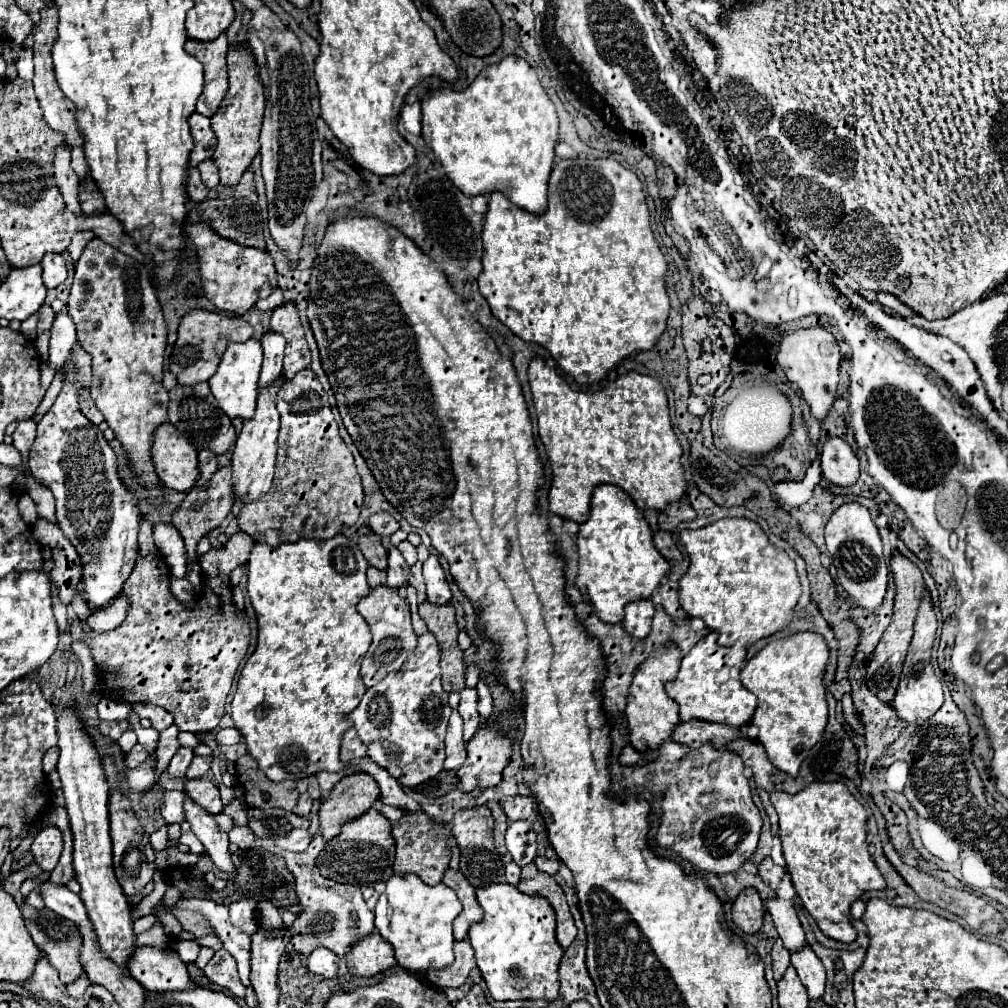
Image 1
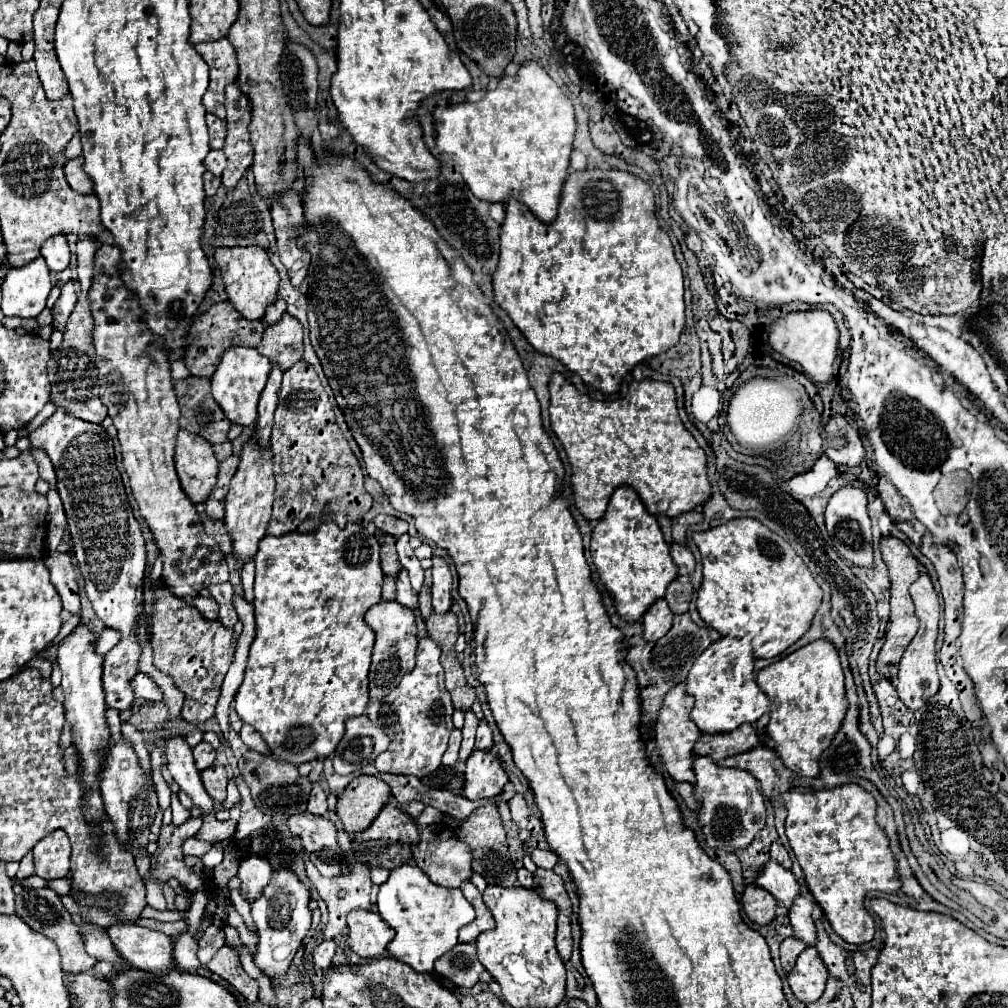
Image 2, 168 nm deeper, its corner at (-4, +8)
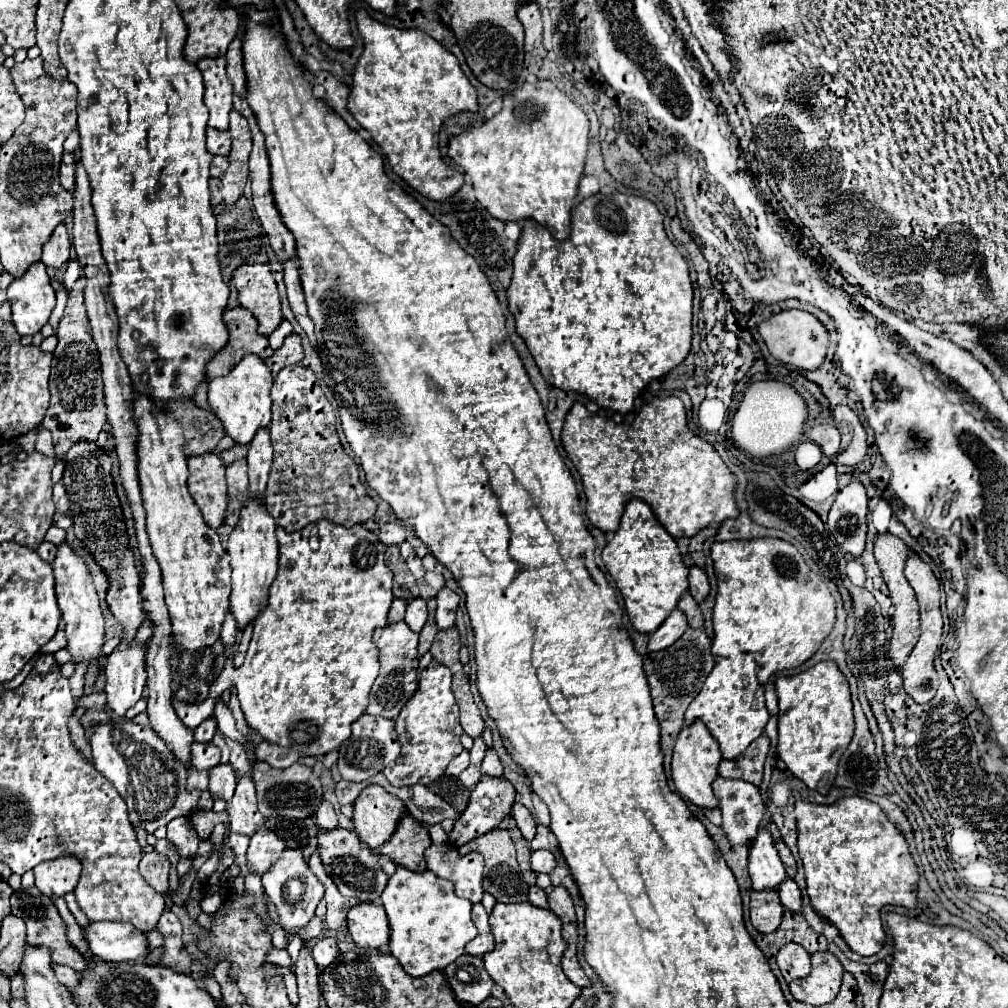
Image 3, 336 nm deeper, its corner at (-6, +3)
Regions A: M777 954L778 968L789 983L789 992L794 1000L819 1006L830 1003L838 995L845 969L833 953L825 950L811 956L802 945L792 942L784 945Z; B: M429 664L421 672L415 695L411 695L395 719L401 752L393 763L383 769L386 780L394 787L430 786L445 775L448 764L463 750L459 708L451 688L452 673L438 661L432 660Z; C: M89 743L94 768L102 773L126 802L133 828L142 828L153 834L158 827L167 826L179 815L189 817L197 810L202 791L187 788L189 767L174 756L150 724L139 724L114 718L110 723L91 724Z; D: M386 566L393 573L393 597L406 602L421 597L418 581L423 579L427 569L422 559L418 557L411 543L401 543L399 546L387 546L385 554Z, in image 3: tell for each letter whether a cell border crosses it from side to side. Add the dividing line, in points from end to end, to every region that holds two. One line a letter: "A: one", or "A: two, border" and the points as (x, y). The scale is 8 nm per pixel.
A: two, border (811, 956), (810, 972), (789, 983)
B: one
C: one
D: two, border (399, 546), (401, 556), (416, 580)

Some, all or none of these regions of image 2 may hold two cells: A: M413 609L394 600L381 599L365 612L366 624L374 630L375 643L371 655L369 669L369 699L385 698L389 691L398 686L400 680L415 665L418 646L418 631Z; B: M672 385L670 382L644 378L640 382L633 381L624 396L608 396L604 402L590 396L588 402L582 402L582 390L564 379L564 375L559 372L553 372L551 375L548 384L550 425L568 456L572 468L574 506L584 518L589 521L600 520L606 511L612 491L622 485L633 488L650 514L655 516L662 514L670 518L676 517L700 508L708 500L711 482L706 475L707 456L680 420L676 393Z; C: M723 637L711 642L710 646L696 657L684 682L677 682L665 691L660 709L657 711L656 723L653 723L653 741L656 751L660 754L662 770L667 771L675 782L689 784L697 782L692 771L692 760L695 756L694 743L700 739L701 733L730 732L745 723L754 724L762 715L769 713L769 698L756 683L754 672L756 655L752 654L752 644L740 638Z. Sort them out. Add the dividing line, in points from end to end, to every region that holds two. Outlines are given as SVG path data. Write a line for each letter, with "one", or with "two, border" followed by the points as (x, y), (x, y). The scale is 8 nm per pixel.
A: one
B: one
C: two, border (685, 680), (685, 690), (694, 698), (689, 717), (701, 732)

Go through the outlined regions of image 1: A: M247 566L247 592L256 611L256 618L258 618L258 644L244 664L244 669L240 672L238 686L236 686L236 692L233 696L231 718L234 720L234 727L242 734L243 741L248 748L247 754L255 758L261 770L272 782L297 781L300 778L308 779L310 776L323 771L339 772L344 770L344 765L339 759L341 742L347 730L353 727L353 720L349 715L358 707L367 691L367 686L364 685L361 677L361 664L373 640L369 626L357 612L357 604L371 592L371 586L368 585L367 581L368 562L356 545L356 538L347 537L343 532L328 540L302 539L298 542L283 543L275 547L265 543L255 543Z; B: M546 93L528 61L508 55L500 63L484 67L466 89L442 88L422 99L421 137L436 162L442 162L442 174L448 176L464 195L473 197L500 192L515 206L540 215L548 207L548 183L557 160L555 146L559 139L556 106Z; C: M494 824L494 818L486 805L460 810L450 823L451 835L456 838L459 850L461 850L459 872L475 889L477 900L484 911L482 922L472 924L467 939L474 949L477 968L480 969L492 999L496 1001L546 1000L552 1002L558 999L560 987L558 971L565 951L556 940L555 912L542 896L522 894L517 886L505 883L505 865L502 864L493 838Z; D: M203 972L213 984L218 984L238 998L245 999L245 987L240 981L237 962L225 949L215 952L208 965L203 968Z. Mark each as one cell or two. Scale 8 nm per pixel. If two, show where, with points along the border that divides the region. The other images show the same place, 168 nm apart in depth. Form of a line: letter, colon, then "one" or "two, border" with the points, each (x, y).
A: one
B: one
C: two, border (504, 883), (491, 883), (475, 889)
D: one

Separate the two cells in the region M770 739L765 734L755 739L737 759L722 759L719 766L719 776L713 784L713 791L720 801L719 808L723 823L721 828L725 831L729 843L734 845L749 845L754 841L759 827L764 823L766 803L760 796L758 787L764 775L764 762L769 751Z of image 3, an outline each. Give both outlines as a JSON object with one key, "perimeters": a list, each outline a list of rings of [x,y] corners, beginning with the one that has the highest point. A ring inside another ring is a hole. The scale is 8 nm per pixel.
{"perimeters":[[[[765,734],[755,739],[737,759],[722,759],[719,766],[719,776],[725,778],[742,779],[760,787],[764,775],[764,762],[769,751],[770,739]]],[[[718,776],[714,781],[713,791],[720,801],[719,808],[723,819],[721,828],[725,831],[728,842],[734,845],[751,844],[758,833],[759,827],[764,823],[764,815],[767,810],[758,787],[742,779]]]]}

